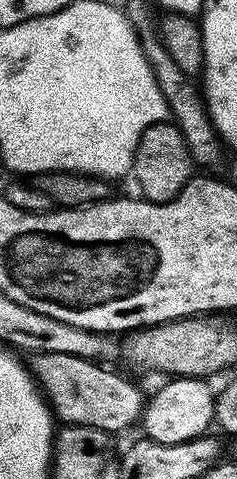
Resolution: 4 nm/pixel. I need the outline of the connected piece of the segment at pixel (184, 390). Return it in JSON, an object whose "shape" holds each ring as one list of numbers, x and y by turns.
{"shape":[[176,377,163,381,166,382,151,397,149,394,148,400,145,402,140,418,140,429,146,432,143,434,149,440,155,441,156,443,164,443,165,445,195,441,197,437,209,434,212,426,215,424,214,402,216,400,216,389,213,389,209,385,211,382,201,377]]}

